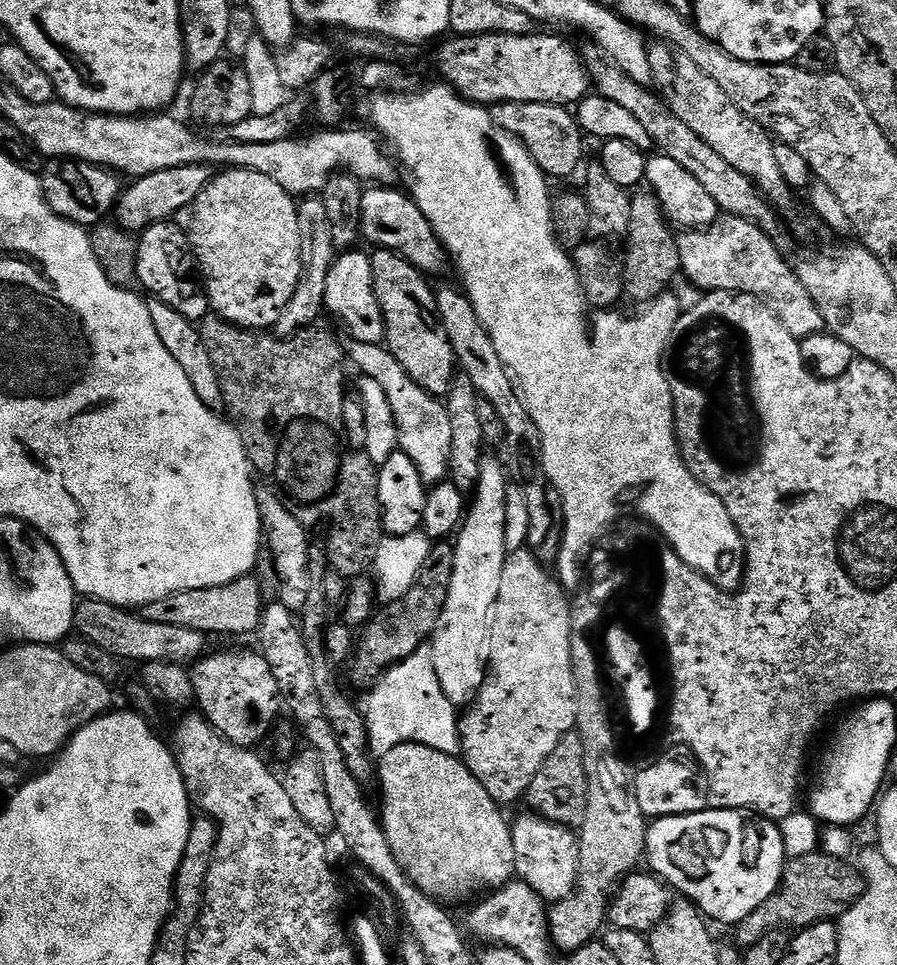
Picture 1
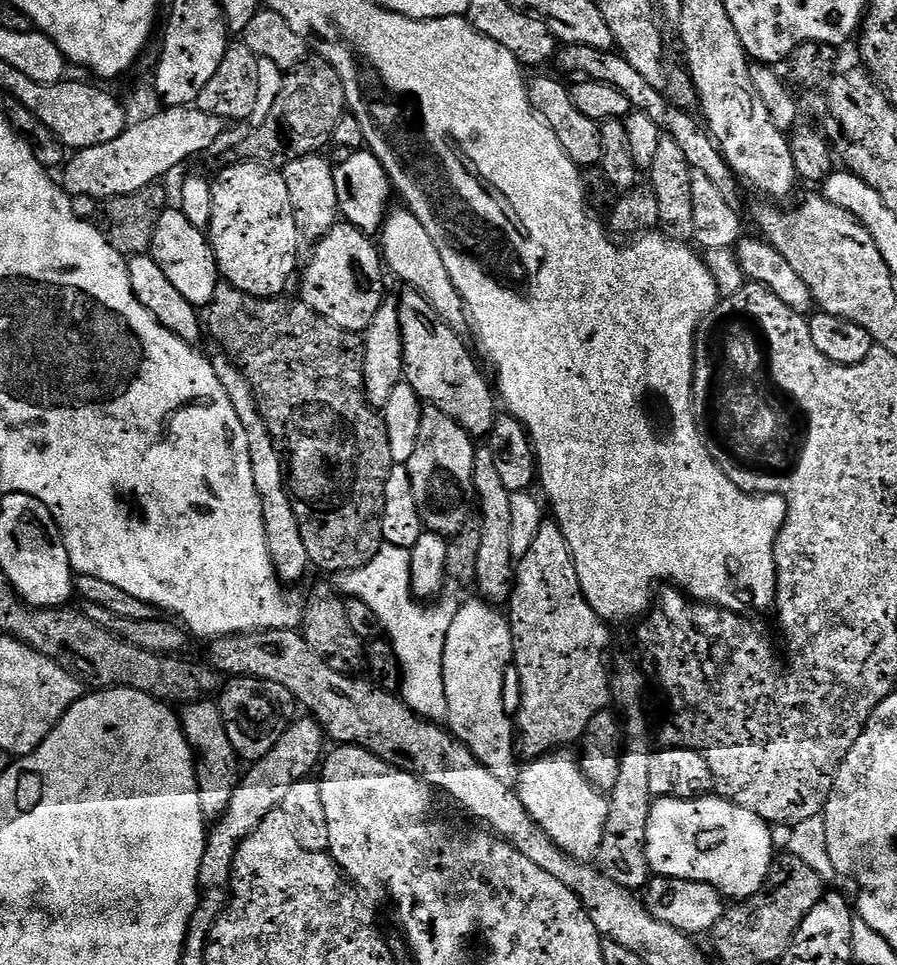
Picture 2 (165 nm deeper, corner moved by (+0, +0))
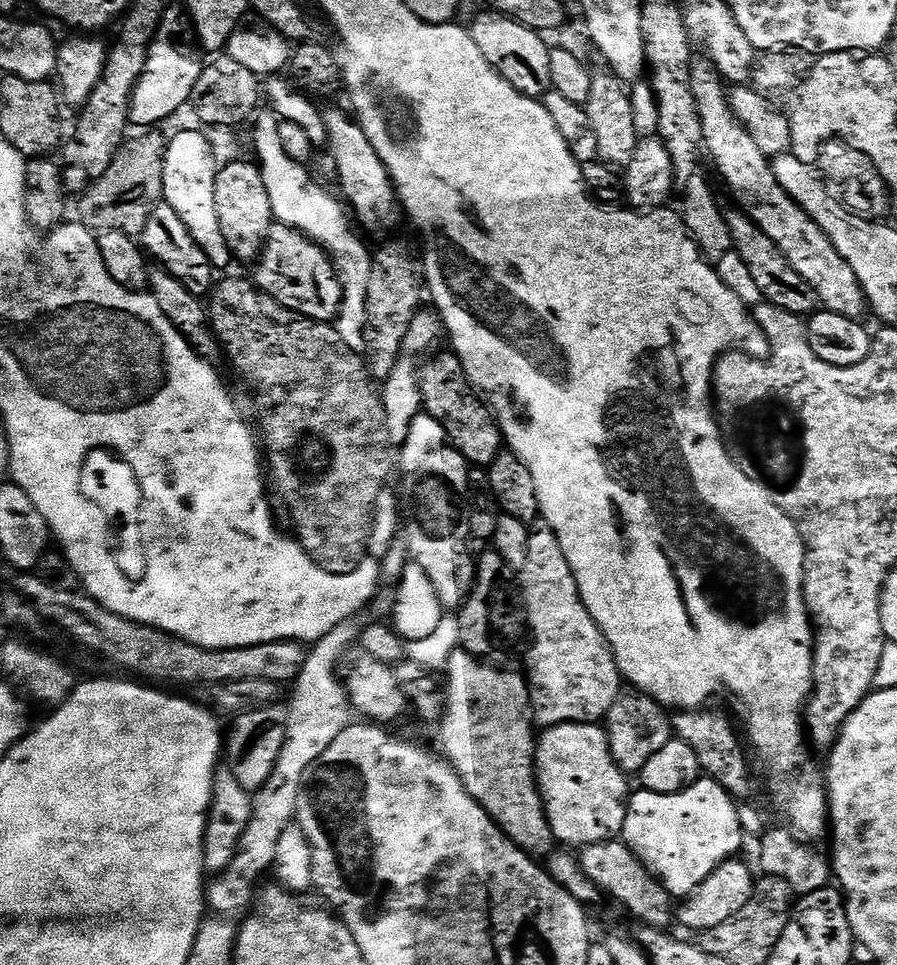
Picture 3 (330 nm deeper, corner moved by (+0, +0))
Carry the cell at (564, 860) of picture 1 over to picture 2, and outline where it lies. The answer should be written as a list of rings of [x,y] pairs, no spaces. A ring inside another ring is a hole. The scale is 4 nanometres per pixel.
[[[553,750],[537,755],[530,764],[519,769],[514,784],[522,798],[522,806],[530,818],[566,854],[576,860],[592,862],[599,857],[602,838],[606,834],[609,797],[588,780],[581,761],[568,750]]]

